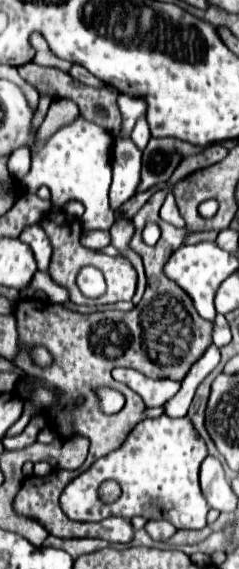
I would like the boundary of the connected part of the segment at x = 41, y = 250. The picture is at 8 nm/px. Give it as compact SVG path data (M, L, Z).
M32 225L32 227L24 229L24 233L20 235L20 241L28 243L30 249L34 251L34 257L36 257L36 263L38 263L38 271L48 273L50 259L52 259L52 245L50 245L48 237L44 235L44 231L40 231L40 227Z

